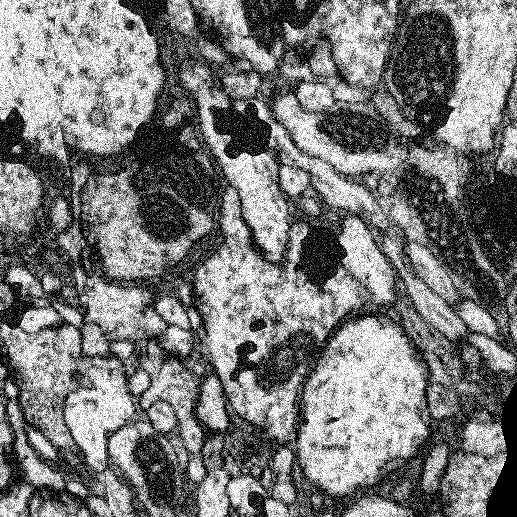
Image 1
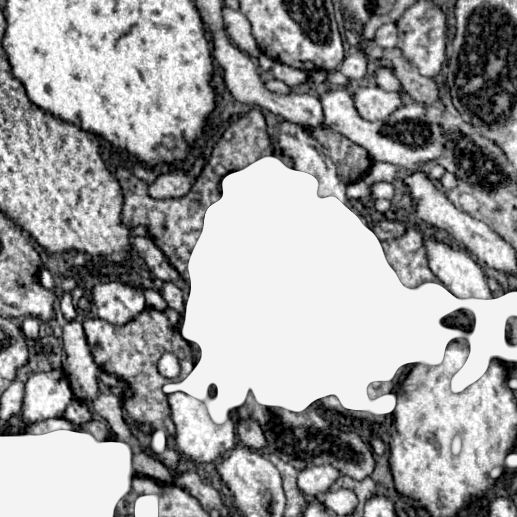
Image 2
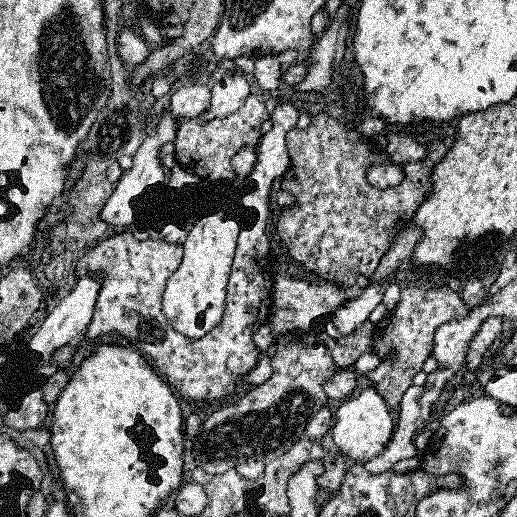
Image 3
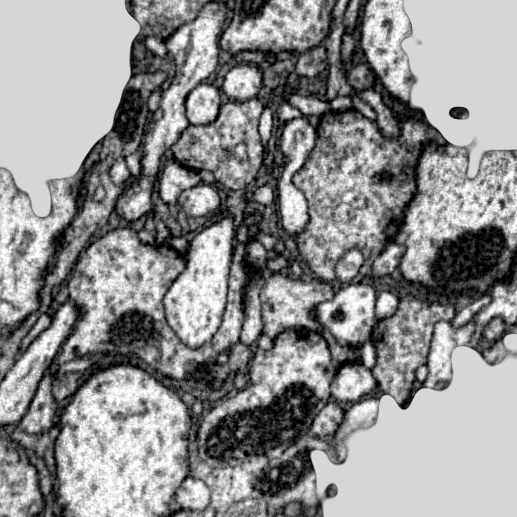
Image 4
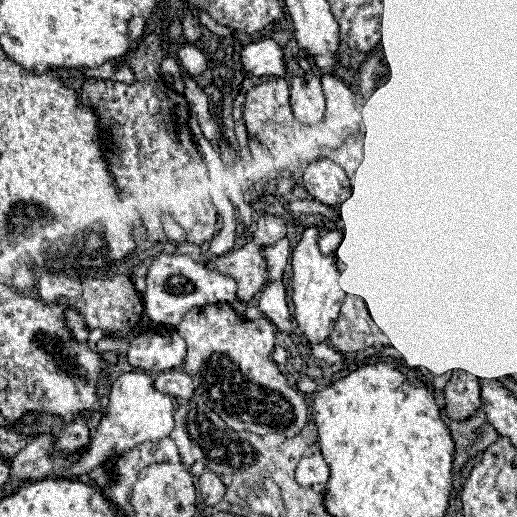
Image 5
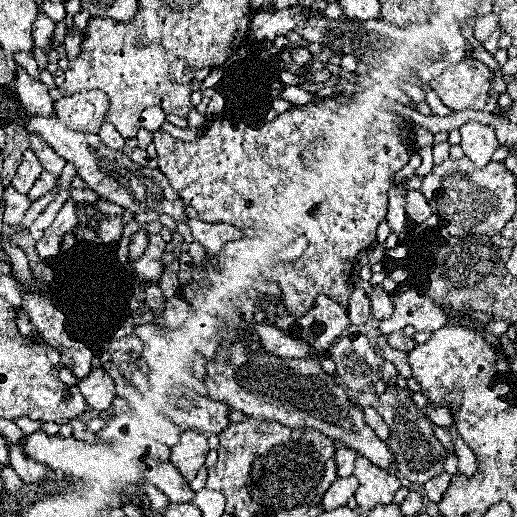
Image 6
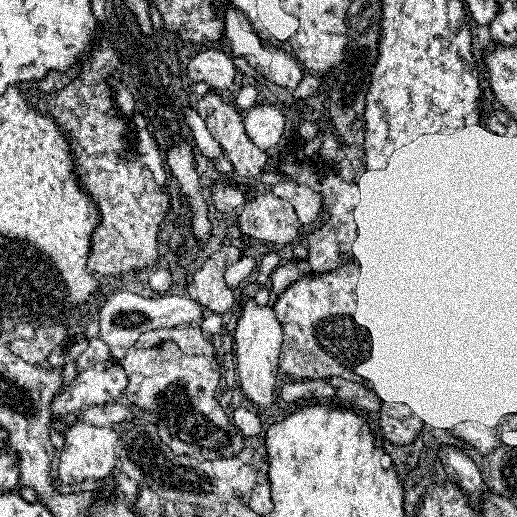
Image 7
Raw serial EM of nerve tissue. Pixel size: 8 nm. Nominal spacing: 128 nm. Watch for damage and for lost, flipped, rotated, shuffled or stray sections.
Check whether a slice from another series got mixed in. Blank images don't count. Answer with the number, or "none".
6

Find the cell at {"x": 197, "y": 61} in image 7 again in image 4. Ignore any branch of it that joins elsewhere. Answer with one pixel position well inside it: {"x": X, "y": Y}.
{"x": 242, "y": 83}

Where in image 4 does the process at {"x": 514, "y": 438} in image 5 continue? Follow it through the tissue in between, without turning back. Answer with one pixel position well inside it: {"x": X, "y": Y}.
{"x": 16, "y": 390}

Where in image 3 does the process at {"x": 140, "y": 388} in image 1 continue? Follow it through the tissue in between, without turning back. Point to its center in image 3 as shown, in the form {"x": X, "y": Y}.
{"x": 340, "y": 385}

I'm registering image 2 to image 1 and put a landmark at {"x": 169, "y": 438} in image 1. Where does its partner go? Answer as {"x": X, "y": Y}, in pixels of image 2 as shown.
{"x": 270, "y": 454}

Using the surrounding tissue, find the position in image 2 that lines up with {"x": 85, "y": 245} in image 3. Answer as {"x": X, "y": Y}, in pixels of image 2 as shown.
{"x": 474, "y": 248}

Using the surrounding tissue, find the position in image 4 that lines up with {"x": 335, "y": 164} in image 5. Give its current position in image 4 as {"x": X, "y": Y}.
{"x": 193, "y": 184}

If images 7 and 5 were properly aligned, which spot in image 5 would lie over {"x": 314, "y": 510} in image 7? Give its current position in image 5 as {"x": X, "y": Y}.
{"x": 365, "y": 479}

